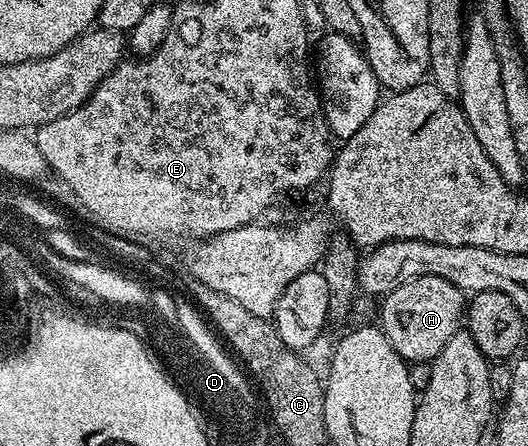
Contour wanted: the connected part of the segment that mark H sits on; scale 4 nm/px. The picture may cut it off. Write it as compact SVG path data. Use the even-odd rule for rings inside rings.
M419 276L419 280L411 280L395 288L395 292L384 295L382 302L385 303L381 306L379 328L387 336L391 348L395 348L395 352L399 352L399 356L409 364L432 363L433 358L443 352L443 344L447 344L447 340L451 340L451 336L455 336L462 329L463 315L467 310L466 295L459 288L455 288L455 284L443 280L443 276Z

